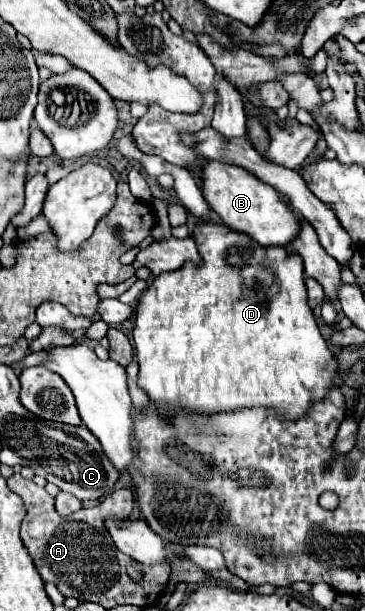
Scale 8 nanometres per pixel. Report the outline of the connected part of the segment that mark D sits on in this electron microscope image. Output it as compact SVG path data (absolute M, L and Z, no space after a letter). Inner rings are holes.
M199 223L193 229L193 239L197 243L199 255L201 255L201 265L195 265L187 261L183 269L171 271L171 273L161 273L155 277L155 281L147 287L145 293L141 293L139 303L135 307L135 329L133 329L133 341L135 341L135 355L139 363L139 387L145 389L149 399L159 407L161 413L173 413L177 409L189 409L189 411L203 411L203 413L217 413L217 411L233 411L239 407L273 407L285 417L295 419L301 417L309 403L313 405L317 399L325 397L329 387L333 387L333 377L335 377L335 359L333 353L327 347L325 339L319 333L313 309L307 303L307 289L304 279L303 260L297 253L287 253L285 249L279 249L277 245L271 249L263 249L257 241L251 241L245 233L233 231L227 225L217 225L217 223ZM243 271L265 271L267 285L261 285L263 281L253 281L255 285L245 285L243 281Z

